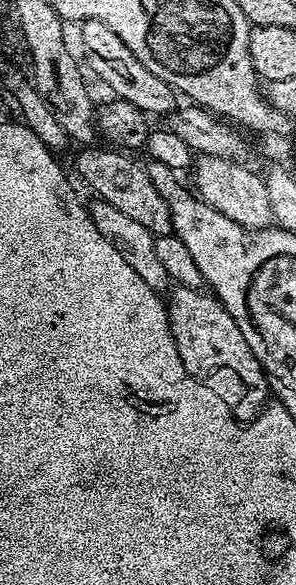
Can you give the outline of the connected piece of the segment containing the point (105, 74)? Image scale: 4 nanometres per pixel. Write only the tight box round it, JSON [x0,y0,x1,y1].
[78,18,177,116]

